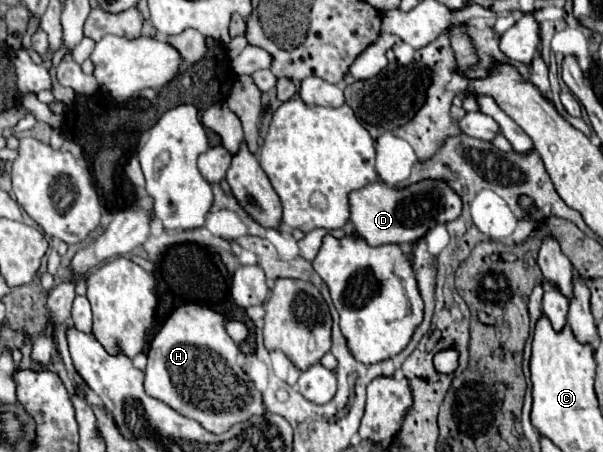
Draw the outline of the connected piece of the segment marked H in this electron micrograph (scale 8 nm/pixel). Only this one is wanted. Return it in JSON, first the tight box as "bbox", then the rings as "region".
{"bbox":[144,306,264,434],"region":[[[180,306],[154,336],[148,350],[144,390],[174,408],[178,414],[200,422],[206,430],[222,434],[248,416],[264,414],[262,394],[236,366],[238,348],[224,330],[224,318],[208,306]]]}

